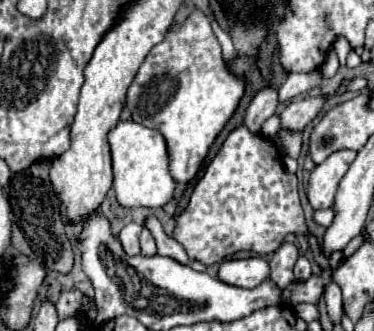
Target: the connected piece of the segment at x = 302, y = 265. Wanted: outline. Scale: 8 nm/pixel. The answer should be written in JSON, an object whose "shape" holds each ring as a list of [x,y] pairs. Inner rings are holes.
{"shape":[[[301,256],[297,260],[297,264],[295,264],[295,276],[301,278],[301,280],[307,280],[311,276],[311,264],[309,264],[309,260],[305,256]]]}

